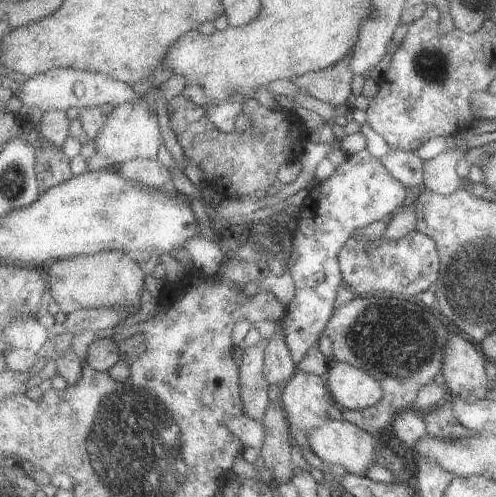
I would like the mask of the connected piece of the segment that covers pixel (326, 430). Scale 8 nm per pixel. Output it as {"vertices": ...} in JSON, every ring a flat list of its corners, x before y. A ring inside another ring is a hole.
{"vertices":[[323,419,318,427,313,427,306,434,306,440,309,450,315,453,322,462,329,464,329,466,341,464,347,473,362,476,365,469,374,463,375,438,343,419]]}

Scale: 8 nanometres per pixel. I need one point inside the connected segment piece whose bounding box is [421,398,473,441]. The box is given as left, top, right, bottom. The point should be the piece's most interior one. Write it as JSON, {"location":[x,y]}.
{"location":[440,423]}

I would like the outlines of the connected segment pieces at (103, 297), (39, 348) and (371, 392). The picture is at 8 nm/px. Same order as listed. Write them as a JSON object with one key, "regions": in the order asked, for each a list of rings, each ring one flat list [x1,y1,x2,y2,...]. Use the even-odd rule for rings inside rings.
{"regions":[[[101,251,56,259,49,263,49,289,59,310,67,316,81,308,117,305,124,309,139,308,139,296,144,274,129,254,121,251]],[[37,317,16,321,6,328,4,335,10,344,6,354,9,354,11,349,30,350,41,354,48,348,51,341,51,337,47,334,47,328,39,324]],[[337,363,325,374,325,384,334,406,341,411,362,411,380,399,381,382,347,363]]]}

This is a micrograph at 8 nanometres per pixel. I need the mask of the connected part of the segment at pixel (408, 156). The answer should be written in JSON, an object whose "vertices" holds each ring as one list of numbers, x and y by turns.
{"vertices":[[390,150,380,158,381,164,405,188,422,184,423,161,411,151]]}

